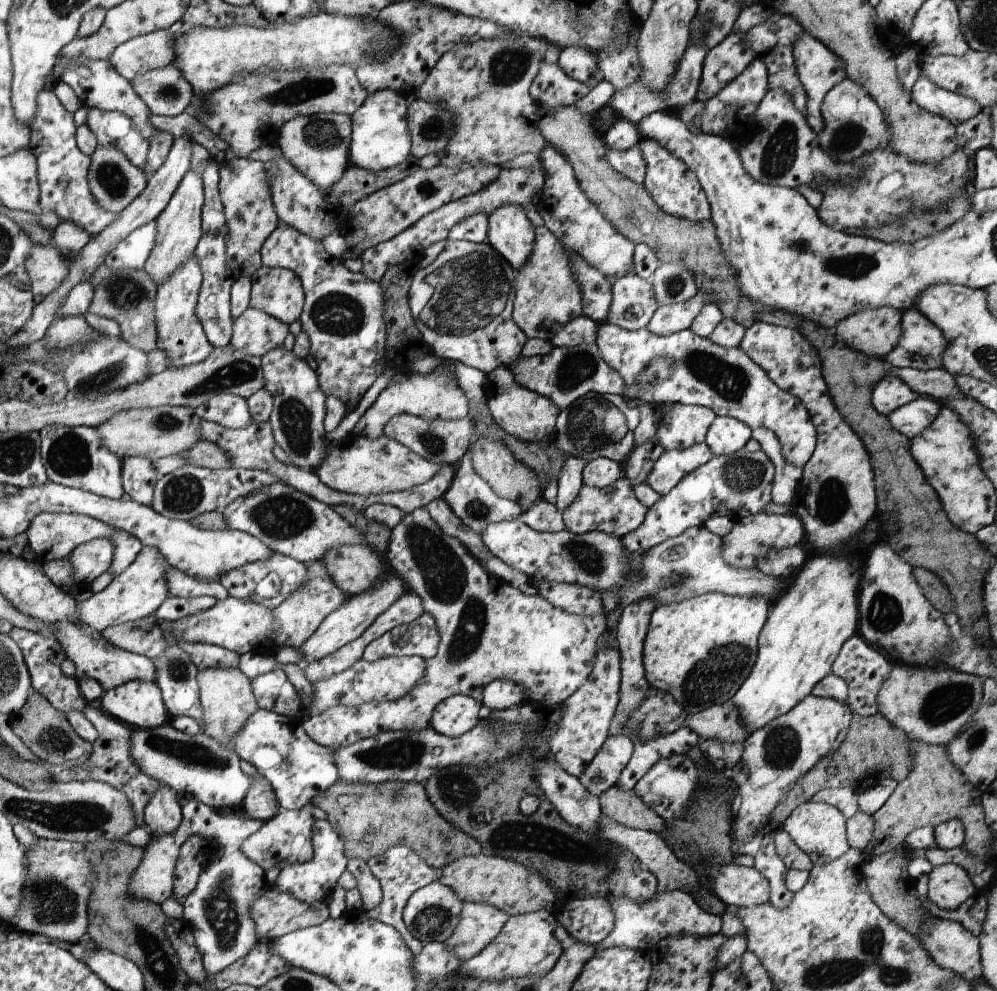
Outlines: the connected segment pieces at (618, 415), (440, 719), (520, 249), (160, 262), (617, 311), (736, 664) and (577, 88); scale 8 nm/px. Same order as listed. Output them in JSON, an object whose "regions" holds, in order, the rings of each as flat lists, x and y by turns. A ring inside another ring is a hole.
{"regions":[[[588,394,580,397,568,409,561,409,557,418,556,443,565,455,590,462,598,457,606,457,624,464,628,459,635,440,633,431,628,428,624,413,613,403,606,400,603,394]],[[460,694,452,695,436,708,432,728,449,737,459,737,480,723,481,700]],[[504,205,487,215,488,243,516,270,530,260,534,252,534,226,520,205]],[[190,169,180,181,179,188,167,204,167,208,155,220,157,235,154,248,150,251,143,269,154,283,161,285,167,281,189,258,195,256,195,249,203,238,202,208,205,202,203,177]],[[630,272,620,277,613,289,614,298,606,322,629,331,646,329,660,306,652,282]],[[711,592,680,602,660,604,651,614,650,628,643,642,643,663,650,686,669,692,683,706,688,717,732,700,758,660,759,638,769,617,768,601,766,597]],[[544,63,530,91,541,109,553,109,574,105,591,89,568,76,556,63]]]}

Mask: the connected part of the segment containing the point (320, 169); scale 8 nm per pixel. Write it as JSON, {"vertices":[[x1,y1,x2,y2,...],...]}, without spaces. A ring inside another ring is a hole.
{"vertices":[[318,113,305,117,296,117,291,121,283,123,278,132,278,152,286,157,288,162,306,176,310,182,313,182,320,190,326,191,332,185,335,185,350,166,350,146,351,134,354,128,354,120,351,115,346,113]]}

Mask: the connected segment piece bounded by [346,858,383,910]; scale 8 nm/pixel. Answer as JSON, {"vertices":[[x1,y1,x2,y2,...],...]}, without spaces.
{"vertices":[[362,858,347,860,346,870,353,874,357,882,356,888,360,891,363,900,363,910,377,907,382,900,381,882,372,874,371,867]]}

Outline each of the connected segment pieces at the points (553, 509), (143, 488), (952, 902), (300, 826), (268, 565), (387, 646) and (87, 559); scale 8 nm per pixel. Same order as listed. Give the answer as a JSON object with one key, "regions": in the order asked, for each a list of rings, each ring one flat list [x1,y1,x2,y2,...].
{"regions":[[[544,498,525,509,520,519,543,533,557,533,565,529,561,510,554,502,549,503]],[[124,457,122,463,123,489,132,501,150,507,159,478,152,461,144,457]],[[954,863,933,867,928,886,929,899,941,909,956,910,965,900,977,893,966,869]],[[304,808,297,811,282,809,275,817,264,821,256,832,248,835,242,841,240,850,265,871,310,862,314,857,312,833,315,819,312,811]],[[273,553,270,558,264,561,256,561,247,565,235,568,223,574,219,578,230,595,235,599,244,599,253,603,260,603,265,607,274,610,282,604,296,589,299,589,307,579,307,566,305,563,294,560,280,553]],[[424,611,416,620,395,626,366,646,363,659,368,662,389,656,417,656,431,659,439,647,435,618]],[[94,537,78,546,67,556,67,561,75,570,76,584,89,584,100,574,108,572,113,557,110,539]]]}

